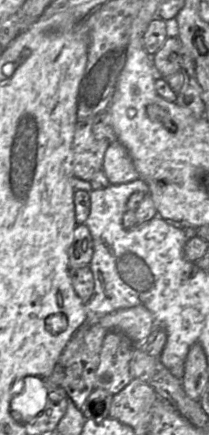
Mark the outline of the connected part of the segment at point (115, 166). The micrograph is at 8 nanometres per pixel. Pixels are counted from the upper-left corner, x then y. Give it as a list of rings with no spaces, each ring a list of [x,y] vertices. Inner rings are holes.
[[[117,140],[106,149],[102,171],[112,185],[120,185],[139,179],[127,149]]]

